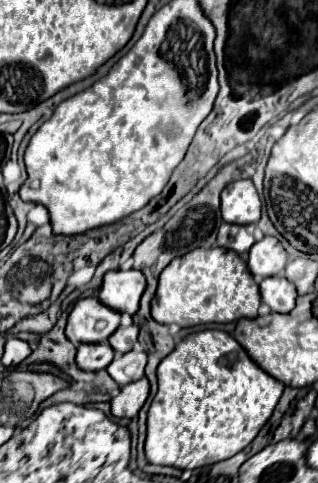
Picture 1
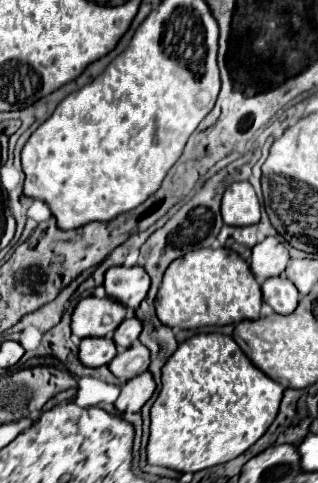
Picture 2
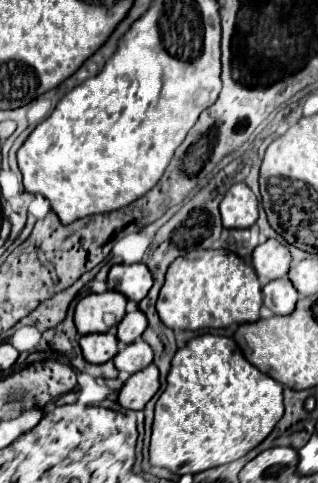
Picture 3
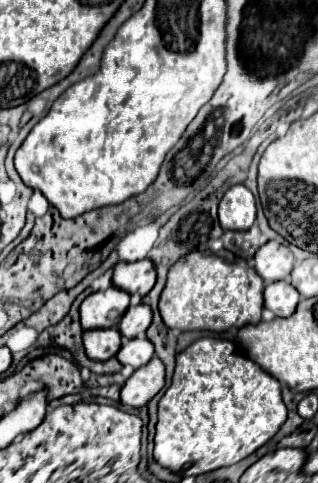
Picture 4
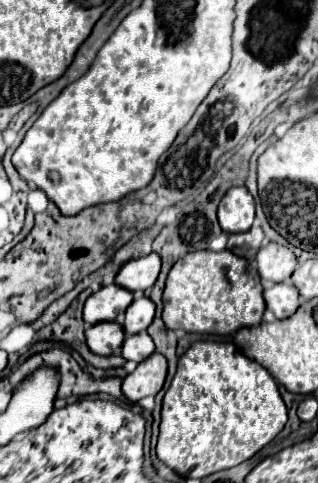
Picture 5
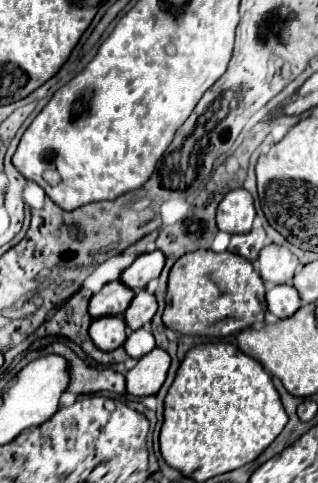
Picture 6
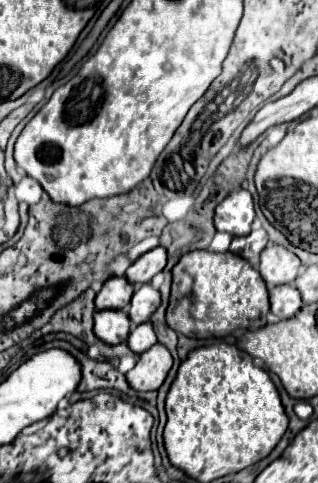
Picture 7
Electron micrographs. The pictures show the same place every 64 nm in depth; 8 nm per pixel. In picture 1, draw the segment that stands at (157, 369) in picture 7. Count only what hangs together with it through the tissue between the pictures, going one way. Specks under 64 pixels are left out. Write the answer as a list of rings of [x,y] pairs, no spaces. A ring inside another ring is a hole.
[[[140,378],[132,384],[126,384],[118,396],[112,398],[112,416],[114,418],[134,418],[138,410],[144,406],[150,392],[150,384],[146,378]]]

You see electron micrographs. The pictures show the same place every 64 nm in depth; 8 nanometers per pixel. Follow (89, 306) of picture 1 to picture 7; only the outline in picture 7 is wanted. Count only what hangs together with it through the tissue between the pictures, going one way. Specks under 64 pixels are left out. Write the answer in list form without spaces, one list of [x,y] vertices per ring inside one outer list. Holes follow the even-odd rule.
[[[114,278],[106,280],[102,290],[96,294],[94,306],[96,310],[128,310],[128,304],[132,300],[134,286],[126,282],[126,278]]]

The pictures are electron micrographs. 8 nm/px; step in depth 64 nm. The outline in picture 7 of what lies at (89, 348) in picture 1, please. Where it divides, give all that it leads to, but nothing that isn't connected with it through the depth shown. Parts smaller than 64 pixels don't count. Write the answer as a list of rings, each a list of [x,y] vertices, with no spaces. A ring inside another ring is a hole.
[[[104,310],[94,314],[94,334],[108,346],[116,346],[126,342],[130,332],[128,314],[120,310]]]

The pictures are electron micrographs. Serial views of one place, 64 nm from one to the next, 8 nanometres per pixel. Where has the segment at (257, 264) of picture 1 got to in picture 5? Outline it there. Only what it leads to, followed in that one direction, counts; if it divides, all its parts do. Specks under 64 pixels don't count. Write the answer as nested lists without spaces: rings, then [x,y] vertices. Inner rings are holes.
[[[270,242],[268,246],[260,248],[256,256],[256,264],[258,264],[258,274],[262,278],[262,284],[270,286],[270,284],[290,280],[296,266],[296,256],[286,246]]]

